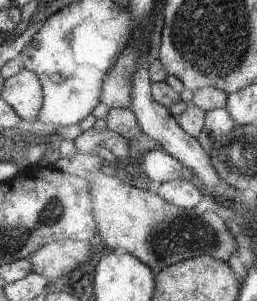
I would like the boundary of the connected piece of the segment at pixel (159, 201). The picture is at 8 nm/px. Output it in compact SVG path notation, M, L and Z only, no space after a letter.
M75 152L71 157L61 157L56 167L61 171L89 179L91 193L93 196L93 217L97 220L99 234L99 245L110 246L110 251L121 251L137 256L145 262L157 275L164 268L172 266L174 263L197 257L198 255L208 255L214 258L225 260L239 252L238 244L233 234L226 228L226 222L222 215L218 214L213 208L202 210L185 209L170 201L163 199L157 193L152 194L144 189L136 188L126 184L122 178L118 178L108 169L107 164L97 155L90 153Z

